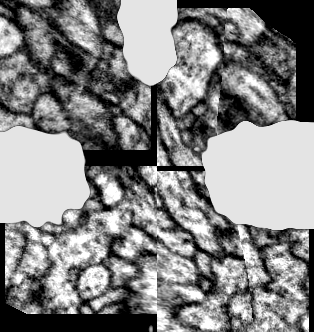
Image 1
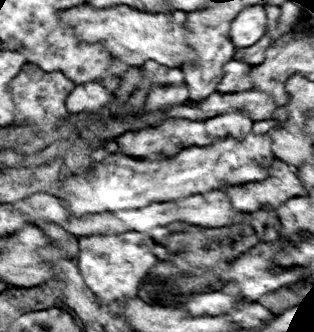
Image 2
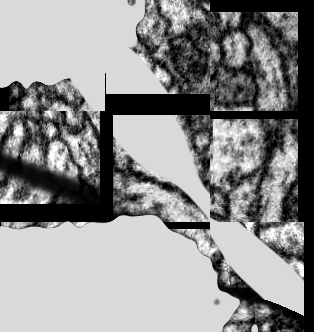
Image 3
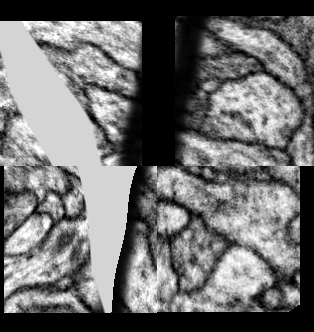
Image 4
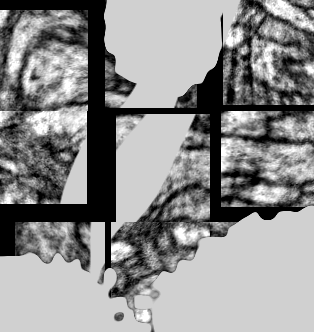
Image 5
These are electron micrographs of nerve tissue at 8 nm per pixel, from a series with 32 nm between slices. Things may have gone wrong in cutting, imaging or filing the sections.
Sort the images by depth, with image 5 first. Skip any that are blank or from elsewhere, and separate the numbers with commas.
5, 2, 1, 3, 4

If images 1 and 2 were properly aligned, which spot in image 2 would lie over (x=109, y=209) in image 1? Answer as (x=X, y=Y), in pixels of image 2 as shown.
(x=189, y=82)

